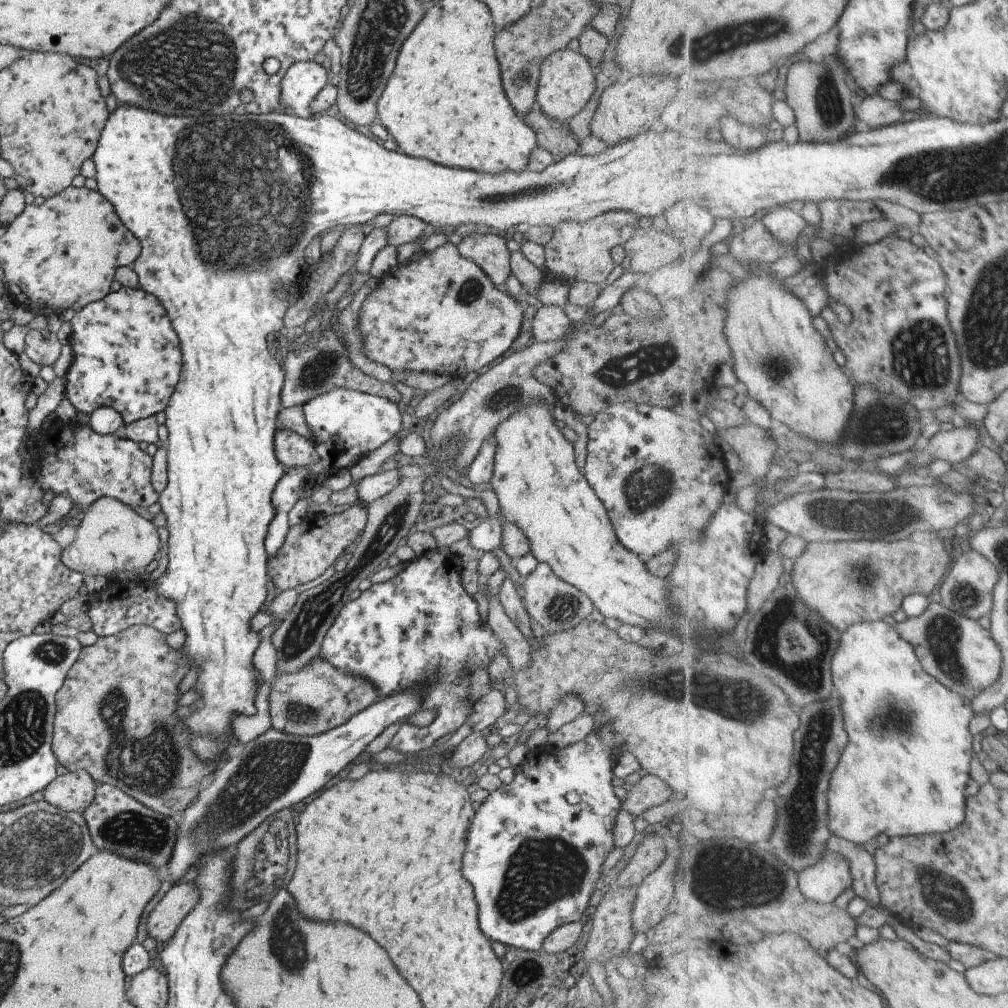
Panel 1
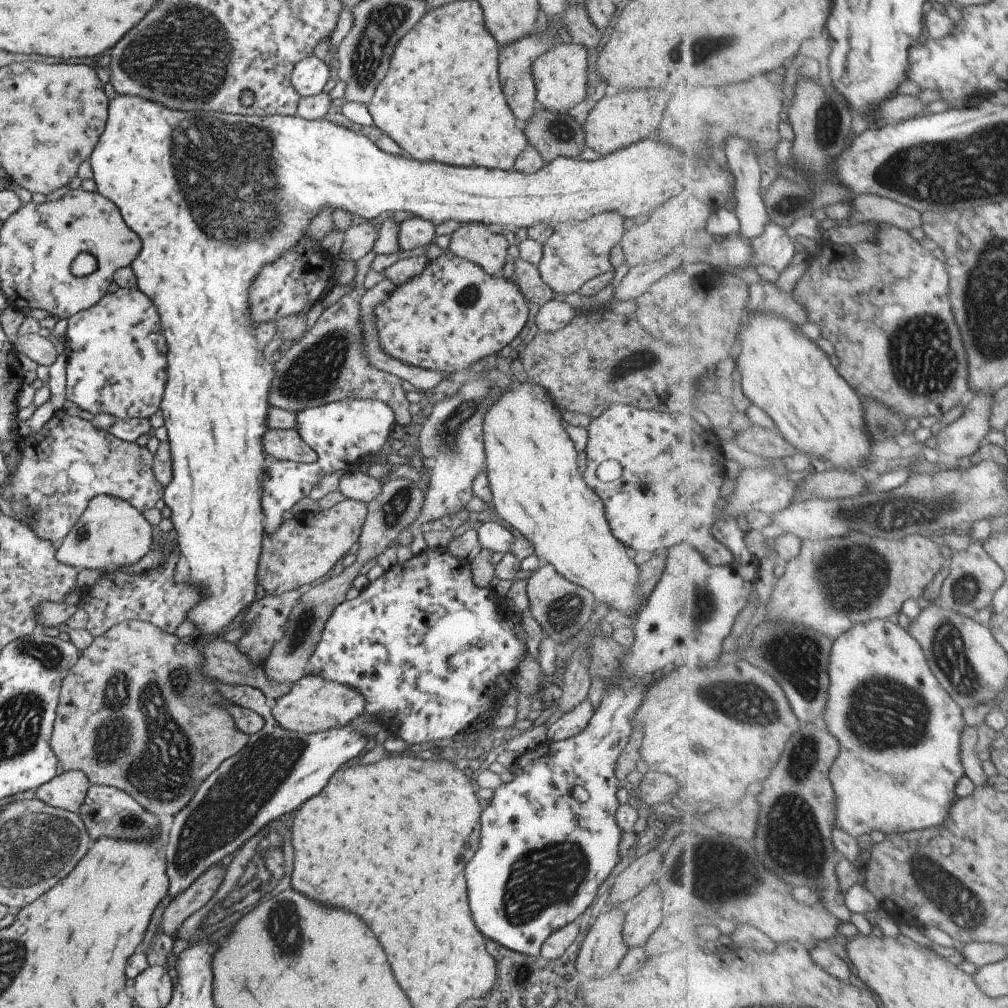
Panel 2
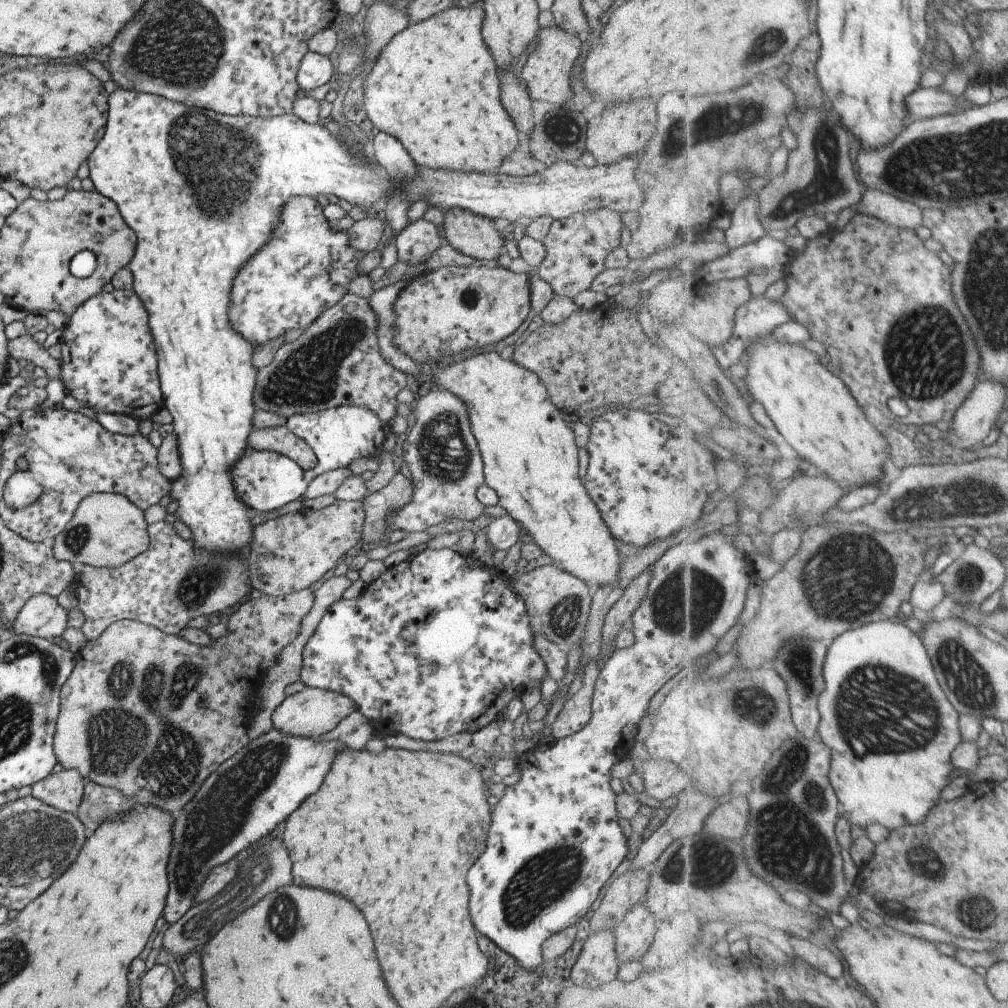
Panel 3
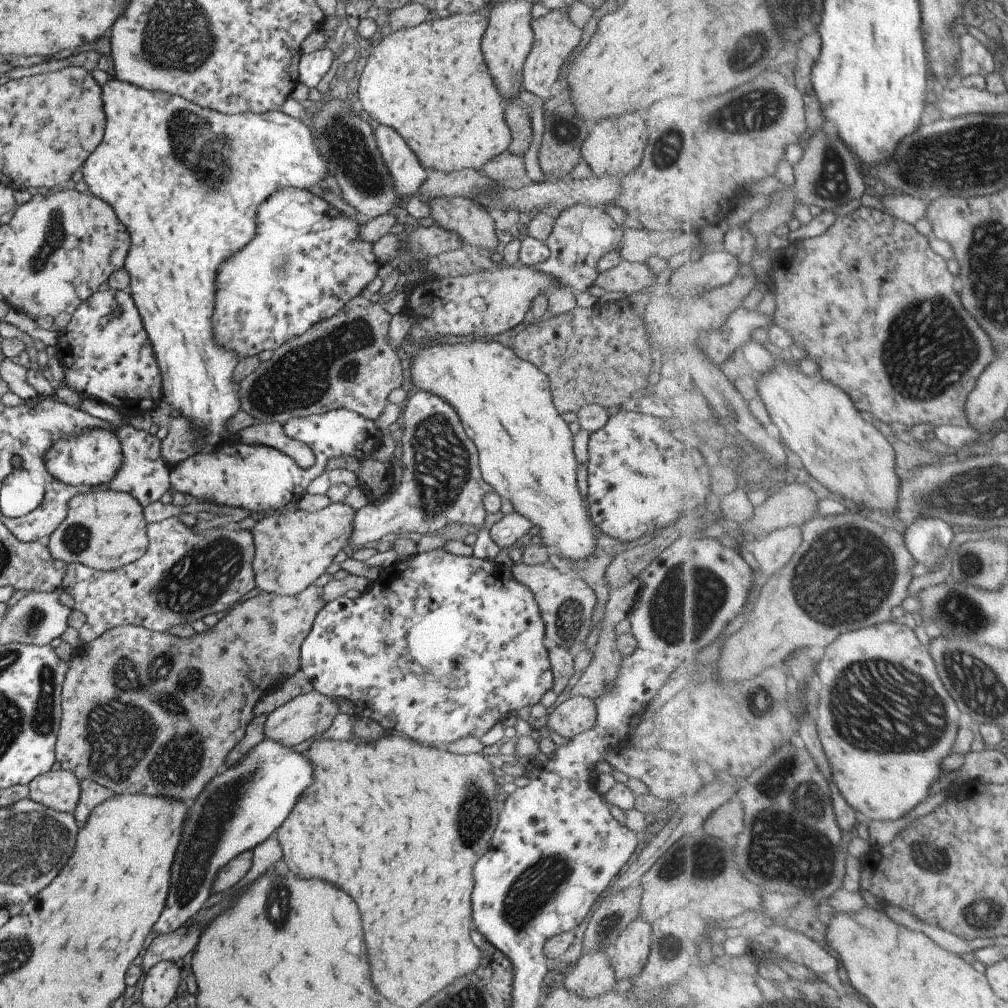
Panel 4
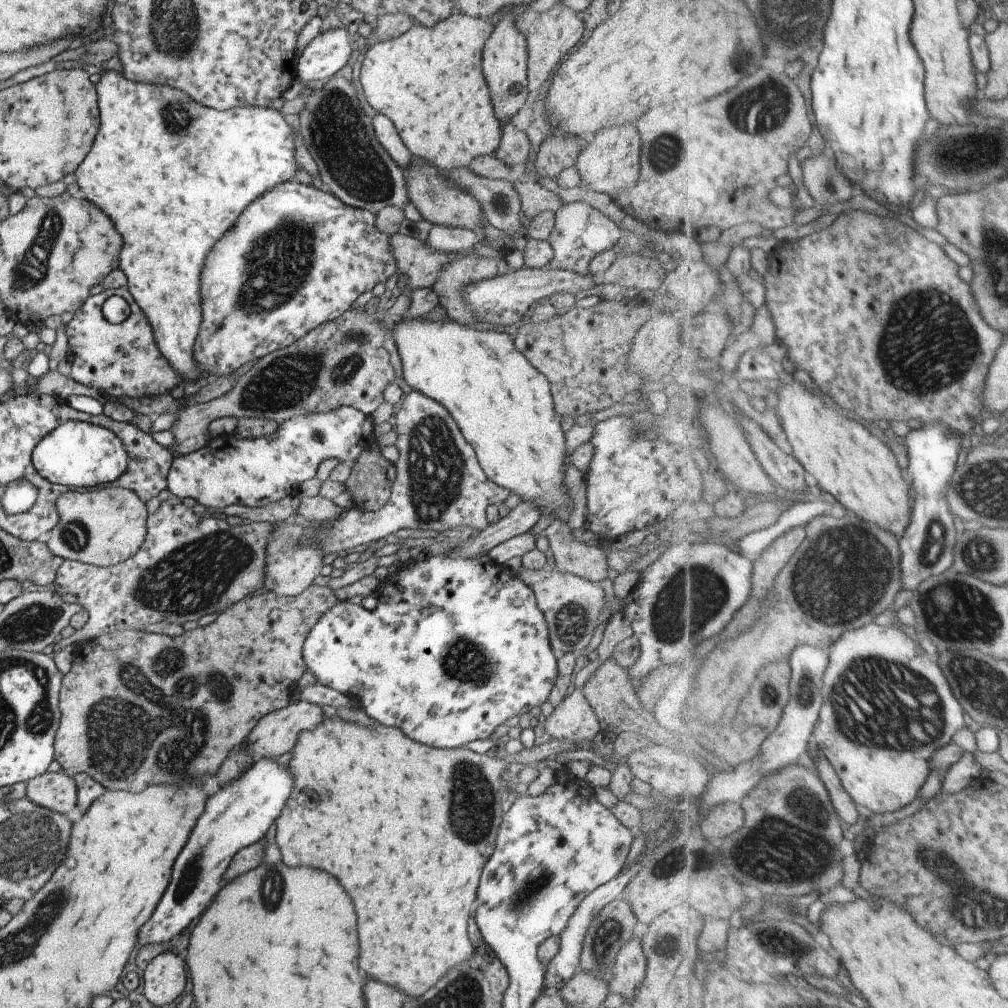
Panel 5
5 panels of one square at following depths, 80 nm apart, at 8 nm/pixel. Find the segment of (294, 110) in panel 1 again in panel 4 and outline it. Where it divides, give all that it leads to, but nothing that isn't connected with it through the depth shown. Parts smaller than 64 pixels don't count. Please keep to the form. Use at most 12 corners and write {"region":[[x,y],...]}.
{"region":[[329,44],[300,56],[298,82],[315,88],[334,59]]}

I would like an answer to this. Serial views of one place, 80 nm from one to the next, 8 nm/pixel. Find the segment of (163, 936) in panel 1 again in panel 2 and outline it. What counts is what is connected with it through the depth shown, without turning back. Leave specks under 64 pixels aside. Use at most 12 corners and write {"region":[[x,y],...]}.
{"region":[[210,866],[176,897],[159,926],[176,938],[176,928],[201,908],[224,879],[226,868]]}

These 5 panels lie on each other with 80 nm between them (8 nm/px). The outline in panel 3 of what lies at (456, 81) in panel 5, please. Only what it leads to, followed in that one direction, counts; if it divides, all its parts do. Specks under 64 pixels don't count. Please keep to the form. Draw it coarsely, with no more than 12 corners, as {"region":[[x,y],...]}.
{"region":[[451,6],[394,34],[360,106],[421,168],[493,172],[517,144]]}

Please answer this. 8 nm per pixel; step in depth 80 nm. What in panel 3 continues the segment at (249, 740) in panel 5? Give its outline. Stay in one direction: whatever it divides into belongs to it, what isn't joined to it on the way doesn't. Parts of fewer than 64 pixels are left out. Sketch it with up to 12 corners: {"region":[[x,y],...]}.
{"region":[[306,687],[270,716],[271,729],[309,739],[356,710],[346,696]]}

